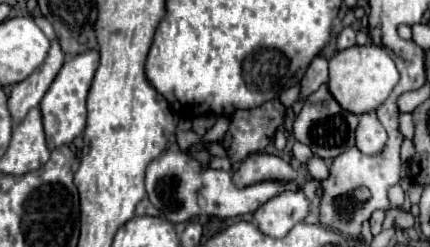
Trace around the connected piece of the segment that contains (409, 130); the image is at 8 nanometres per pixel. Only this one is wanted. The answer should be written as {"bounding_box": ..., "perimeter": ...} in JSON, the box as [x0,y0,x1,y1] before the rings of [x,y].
{"bounding_box":[400,113,414,139],"perimeter":[[[400,113],[400,133],[406,139],[412,139],[412,135],[414,135],[414,123],[412,123],[412,115],[410,113]]]}

